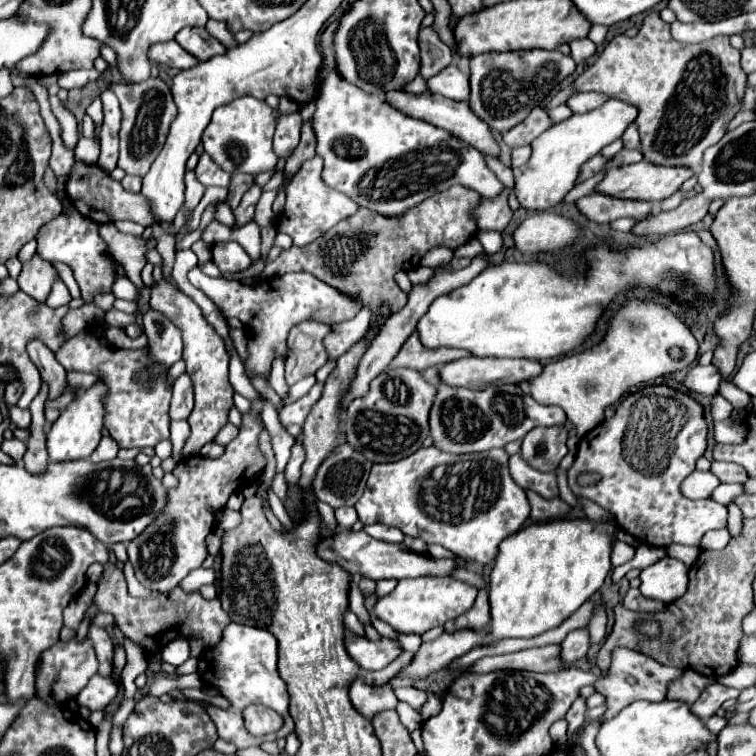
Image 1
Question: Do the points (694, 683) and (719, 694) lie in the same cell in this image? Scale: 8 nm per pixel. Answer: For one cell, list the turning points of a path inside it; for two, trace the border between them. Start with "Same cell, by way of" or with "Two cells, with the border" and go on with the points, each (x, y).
Two cells, with the border (691, 706), (693, 705), (693, 703), (695, 703), (695, 701), (697, 701), (699, 695), (710, 684), (713, 684), (715, 681)

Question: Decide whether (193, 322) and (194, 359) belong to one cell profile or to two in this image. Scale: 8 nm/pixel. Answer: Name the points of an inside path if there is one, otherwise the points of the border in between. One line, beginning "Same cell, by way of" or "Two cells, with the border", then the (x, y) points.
Same cell, by way of (191, 341)

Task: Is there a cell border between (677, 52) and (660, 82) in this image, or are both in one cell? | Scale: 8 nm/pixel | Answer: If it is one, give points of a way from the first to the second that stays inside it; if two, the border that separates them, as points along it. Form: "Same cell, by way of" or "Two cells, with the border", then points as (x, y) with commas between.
Same cell, by way of (672, 67)

